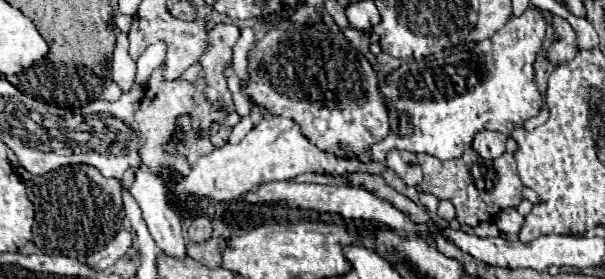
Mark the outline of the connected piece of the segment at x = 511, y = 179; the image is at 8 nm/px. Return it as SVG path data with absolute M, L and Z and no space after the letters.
M467 149L461 157L449 161L441 161L427 153L419 153L417 159L423 167L423 181L419 183L421 191L435 195L439 201L451 201L457 211L455 217L461 225L477 227L483 221L491 221L499 211L517 207L523 201L523 183L511 153L497 159L483 159L473 149Z

